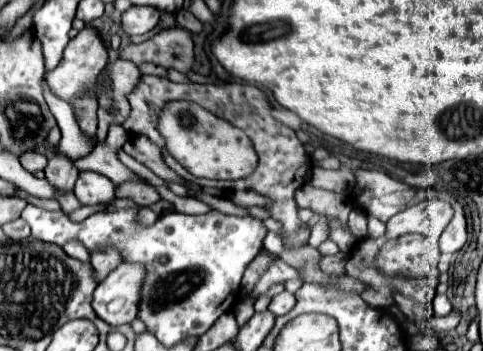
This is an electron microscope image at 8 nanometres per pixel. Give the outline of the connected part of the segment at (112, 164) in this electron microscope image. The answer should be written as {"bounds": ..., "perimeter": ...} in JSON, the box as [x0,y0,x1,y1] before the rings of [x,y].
{"bounds":[74,124,139,184],"perimeter":[[[119,124],[109,126],[109,134],[105,138],[105,142],[95,146],[95,152],[91,152],[91,156],[77,160],[74,162],[77,170],[93,170],[99,172],[103,176],[107,176],[113,184],[121,184],[123,180],[139,180],[139,176],[135,172],[131,172],[127,166],[123,166],[123,162],[117,157],[117,152],[127,142],[127,132],[123,132],[123,128]]]}

